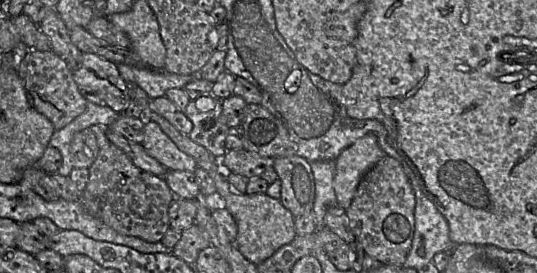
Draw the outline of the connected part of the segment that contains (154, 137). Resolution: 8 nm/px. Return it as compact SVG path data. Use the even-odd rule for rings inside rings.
M151 119L146 120L142 145L167 170L194 172L197 167L195 159L181 151L160 125Z

